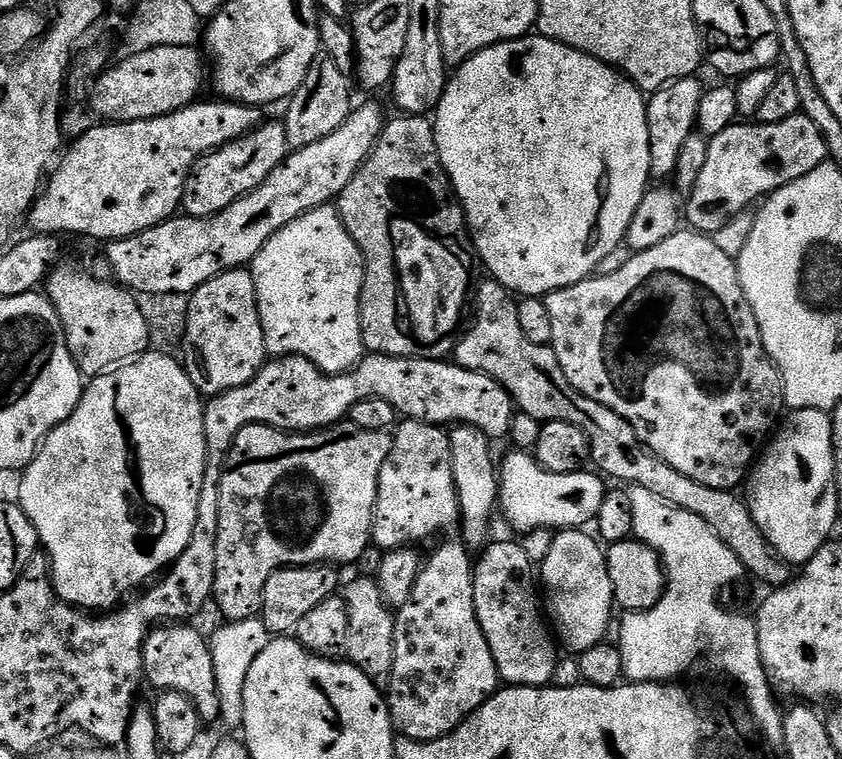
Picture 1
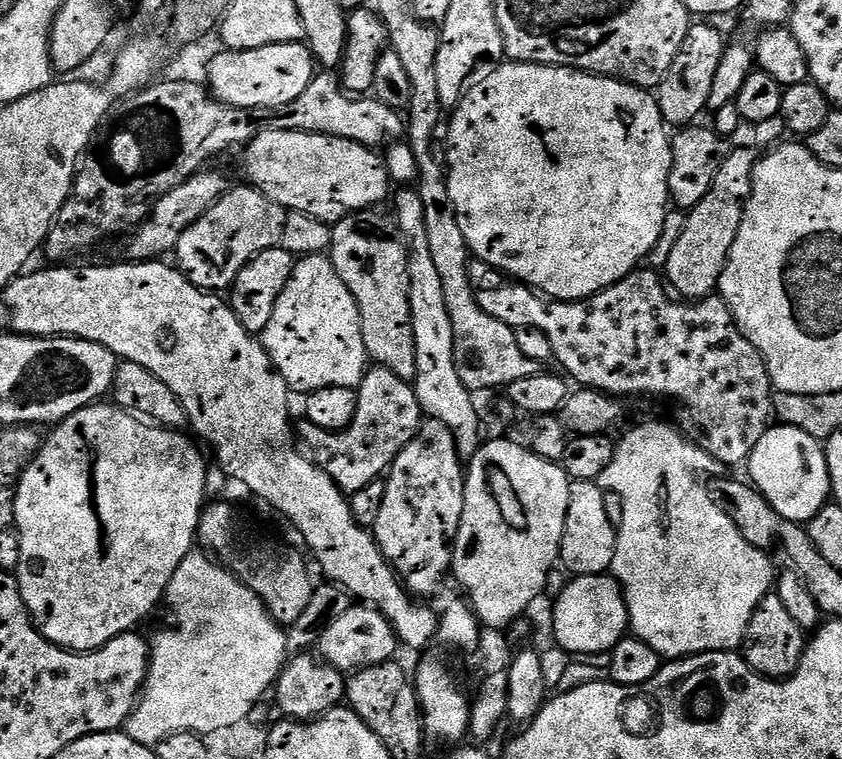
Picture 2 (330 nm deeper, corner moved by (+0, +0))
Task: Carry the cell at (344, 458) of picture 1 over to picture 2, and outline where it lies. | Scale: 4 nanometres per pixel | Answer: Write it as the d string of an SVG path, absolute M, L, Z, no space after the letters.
M379 366L373 367L365 371L358 391L358 414L354 414L354 422L349 428L327 432L307 422L301 423L301 428L300 425L298 428L302 444L304 439L303 447L345 494L362 490L362 486L381 479L396 461L396 455L412 441L422 423L415 387L409 381L398 378L398 374L390 374L390 370Z

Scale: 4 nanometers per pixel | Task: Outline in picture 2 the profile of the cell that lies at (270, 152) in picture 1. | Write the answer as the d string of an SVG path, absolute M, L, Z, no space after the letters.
M229 187L223 198L210 206L210 210L206 210L206 214L178 238L174 249L175 263L194 286L213 294L219 293L219 288L231 289L234 278L238 278L238 270L242 270L246 262L262 254L262 250L279 245L287 217L288 212L283 206L266 198L266 194L257 188Z

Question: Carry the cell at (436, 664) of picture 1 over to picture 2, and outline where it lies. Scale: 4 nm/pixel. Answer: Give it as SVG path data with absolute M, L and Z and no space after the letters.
M431 418L425 419L420 425L420 429L416 431L412 441L405 446L403 450L396 455L394 461L386 473L386 498L382 498L382 510L378 510L378 522L371 528L371 533L376 538L376 544L382 550L382 554L392 563L392 568L396 571L396 575L400 577L405 588L416 598L428 598L424 596L432 596L440 588L440 583L444 580L444 575L449 575L452 566L452 542L456 539L456 531L460 525L462 518L462 510L464 509L464 478L466 475L465 465L462 463L456 443L454 442L454 434L450 434L448 427L442 422Z

